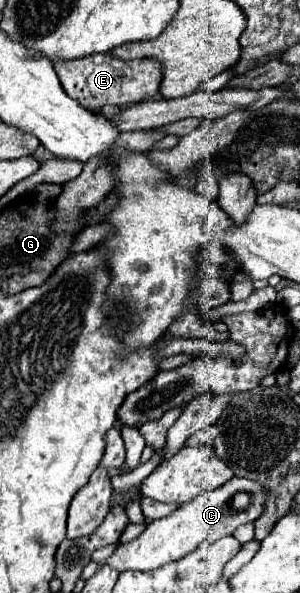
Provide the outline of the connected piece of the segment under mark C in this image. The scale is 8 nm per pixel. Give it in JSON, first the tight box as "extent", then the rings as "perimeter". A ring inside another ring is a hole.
{"extent":[107,477,265,573],"perimeter":[[[233,477],[225,485],[221,485],[219,489],[203,493],[197,499],[177,507],[171,515],[151,521],[137,539],[133,539],[129,543],[121,543],[117,547],[115,553],[107,559],[107,565],[117,569],[119,573],[123,573],[127,569],[133,569],[133,571],[157,569],[165,563],[171,563],[171,561],[177,561],[179,557],[185,557],[187,553],[197,549],[199,543],[203,543],[205,539],[217,541],[221,537],[231,535],[239,525],[243,525],[247,521],[255,521],[257,517],[261,517],[263,511],[265,511],[265,487],[257,485],[257,481],[253,481],[253,479]],[[237,493],[249,493],[249,505],[245,509],[233,507],[233,497]]]}

